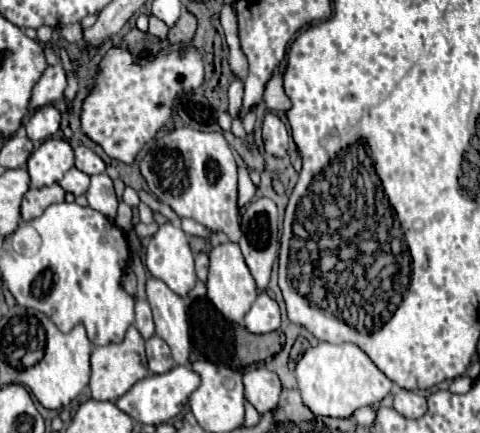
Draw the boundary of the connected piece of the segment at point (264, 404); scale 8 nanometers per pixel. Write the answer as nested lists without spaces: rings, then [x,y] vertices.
[[[253,368],[243,374],[245,384],[245,396],[255,406],[259,414],[265,414],[279,404],[281,394],[281,382],[279,376],[267,368]]]

